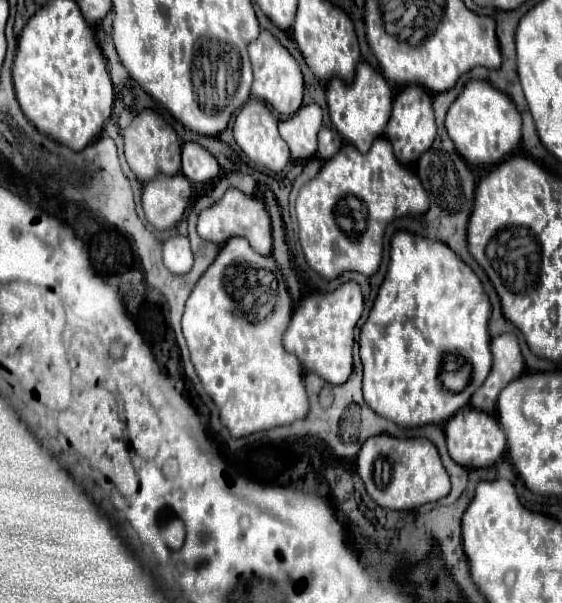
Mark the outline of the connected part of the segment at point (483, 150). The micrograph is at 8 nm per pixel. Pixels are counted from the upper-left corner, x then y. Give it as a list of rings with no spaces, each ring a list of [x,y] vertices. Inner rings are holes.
[[[468,81],[446,115],[446,129],[456,151],[470,165],[494,165],[506,159],[520,145],[520,113],[512,99],[486,81]]]

